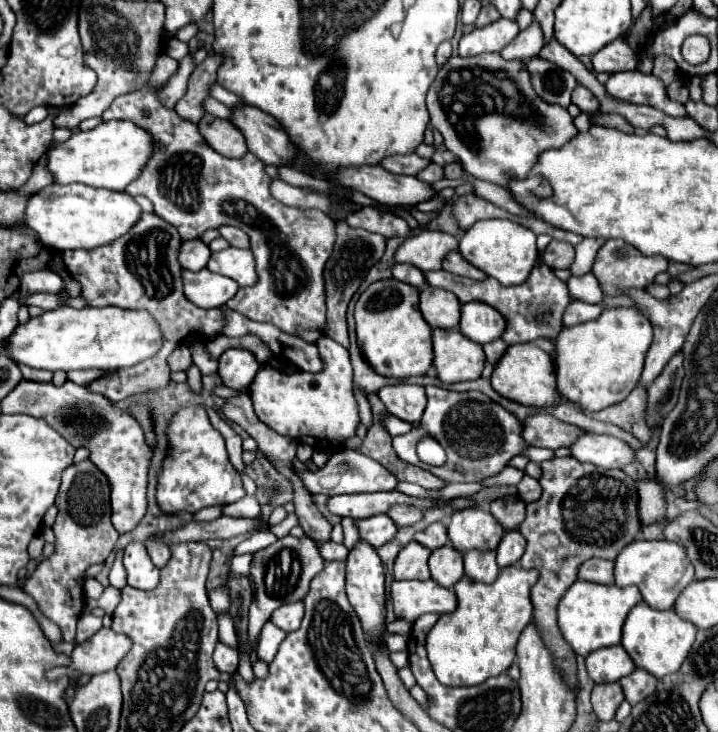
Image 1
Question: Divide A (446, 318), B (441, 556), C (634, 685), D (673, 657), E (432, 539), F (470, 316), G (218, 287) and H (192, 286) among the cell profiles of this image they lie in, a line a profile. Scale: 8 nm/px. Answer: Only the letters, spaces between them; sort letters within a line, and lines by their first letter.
A
B
C
D
E
F
G H

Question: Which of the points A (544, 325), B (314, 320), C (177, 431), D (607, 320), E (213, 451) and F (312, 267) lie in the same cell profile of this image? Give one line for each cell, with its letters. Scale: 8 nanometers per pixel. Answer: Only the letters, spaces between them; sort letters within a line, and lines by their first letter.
A
B F
C E
D

